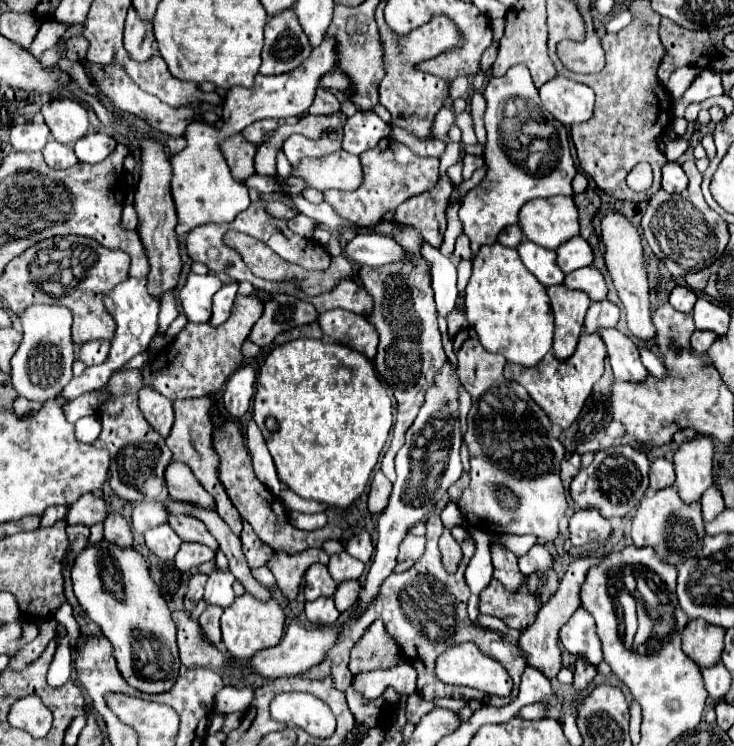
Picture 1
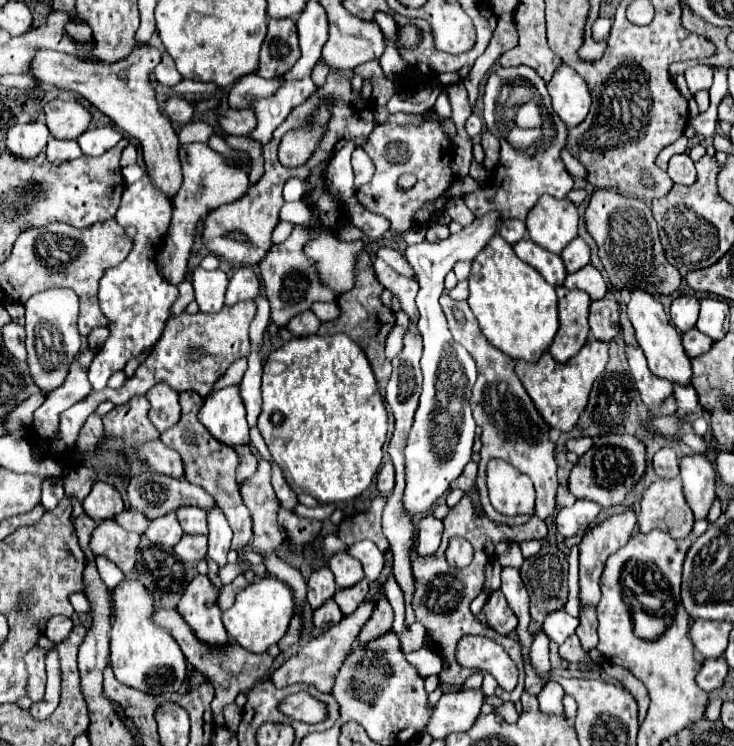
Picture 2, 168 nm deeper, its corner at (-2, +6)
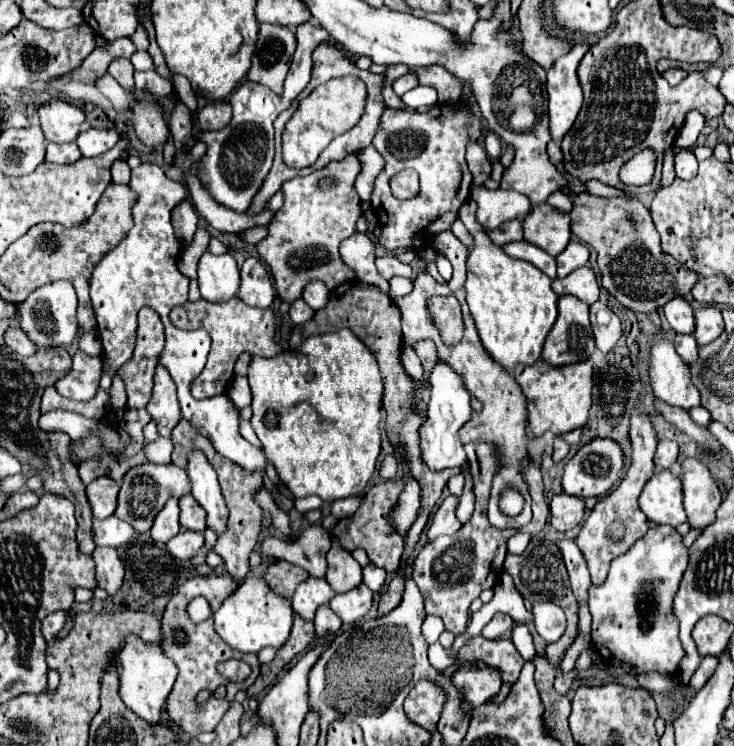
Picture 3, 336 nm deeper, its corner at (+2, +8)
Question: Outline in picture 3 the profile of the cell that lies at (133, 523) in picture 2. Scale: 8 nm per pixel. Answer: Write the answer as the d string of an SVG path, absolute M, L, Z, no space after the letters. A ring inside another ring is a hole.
M108 516L104 520L94 520L92 524L92 538L96 534L96 546L122 546L130 542L134 536L134 528L130 524L118 520L116 516Z

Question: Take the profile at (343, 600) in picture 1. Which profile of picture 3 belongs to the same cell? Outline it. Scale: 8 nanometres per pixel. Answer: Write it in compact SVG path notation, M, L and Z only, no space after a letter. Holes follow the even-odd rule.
M360 584L350 592L336 594L330 600L330 608L342 618L342 622L352 624L368 614L368 610L372 608L372 600L374 600L372 590L366 588L366 584Z

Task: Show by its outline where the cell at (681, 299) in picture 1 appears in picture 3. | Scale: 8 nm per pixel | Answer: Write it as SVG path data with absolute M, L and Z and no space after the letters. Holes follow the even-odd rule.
M674 298L670 304L664 306L664 314L670 326L678 334L692 334L694 332L694 312L692 306L684 298Z

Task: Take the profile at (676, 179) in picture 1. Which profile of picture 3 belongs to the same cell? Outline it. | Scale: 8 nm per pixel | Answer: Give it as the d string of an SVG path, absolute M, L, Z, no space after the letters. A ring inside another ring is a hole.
M678 150L676 152L676 176L682 180L692 180L698 172L698 160L692 150Z

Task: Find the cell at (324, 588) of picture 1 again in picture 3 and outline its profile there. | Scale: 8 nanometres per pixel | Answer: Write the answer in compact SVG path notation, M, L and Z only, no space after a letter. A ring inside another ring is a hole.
M308 578L296 588L292 596L292 608L296 616L302 616L304 620L314 620L316 610L328 604L334 598L334 594L336 592L324 578Z

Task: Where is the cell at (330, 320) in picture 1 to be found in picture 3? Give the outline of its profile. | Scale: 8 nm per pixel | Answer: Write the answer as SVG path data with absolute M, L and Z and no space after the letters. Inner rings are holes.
M312 280L310 284L306 284L306 290L302 290L302 298L306 300L306 304L310 304L314 310L320 310L326 306L328 302L328 288L326 284L322 284L320 280Z

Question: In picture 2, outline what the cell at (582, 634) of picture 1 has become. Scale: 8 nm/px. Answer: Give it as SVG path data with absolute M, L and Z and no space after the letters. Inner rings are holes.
M556 610L556 612L552 612L552 614L546 616L542 630L544 630L544 632L548 634L548 638L554 640L556 644L564 644L564 642L576 632L578 624L580 624L578 618L570 616L570 614L564 612L564 610Z

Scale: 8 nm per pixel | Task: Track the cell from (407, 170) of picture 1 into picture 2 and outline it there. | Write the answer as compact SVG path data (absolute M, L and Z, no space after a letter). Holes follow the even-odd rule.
M430 120L424 122L424 126L398 126L392 122L386 122L382 126L376 126L362 146L370 160L376 166L376 174L370 184L362 186L362 190L356 192L356 200L362 204L362 208L380 214L390 220L390 228L394 232L402 232L414 224L414 212L428 200L436 200L444 194L444 190L452 184L452 174L442 162L444 158L444 144L446 136L440 130L438 122ZM402 174L414 174L418 178L416 186L402 190L398 188L396 180Z

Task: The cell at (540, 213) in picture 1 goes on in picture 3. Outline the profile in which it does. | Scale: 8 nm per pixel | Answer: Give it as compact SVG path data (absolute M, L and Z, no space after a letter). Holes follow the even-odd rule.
M538 204L524 218L524 240L558 256L570 242L570 216L552 208L550 204Z

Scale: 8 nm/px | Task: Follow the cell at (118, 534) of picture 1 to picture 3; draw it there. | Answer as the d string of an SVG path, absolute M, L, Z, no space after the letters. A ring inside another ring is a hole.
M96 548L92 554L96 562L96 586L104 588L110 596L118 592L124 578L124 566L114 548Z

